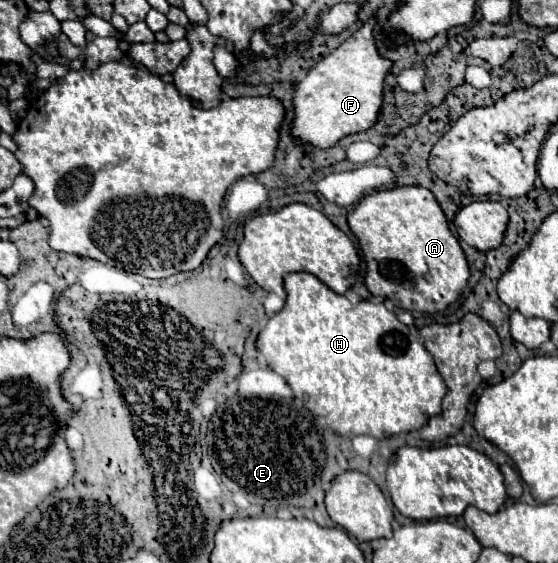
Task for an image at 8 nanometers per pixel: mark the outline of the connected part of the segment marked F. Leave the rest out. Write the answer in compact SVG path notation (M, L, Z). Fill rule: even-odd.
M374 20L366 22L332 54L314 64L302 82L294 84L294 118L290 128L290 136L294 140L316 148L332 148L340 138L374 126L382 106L384 76L392 66L390 60L376 52L374 26Z

